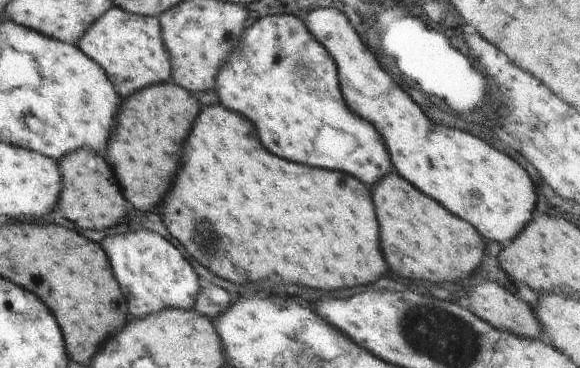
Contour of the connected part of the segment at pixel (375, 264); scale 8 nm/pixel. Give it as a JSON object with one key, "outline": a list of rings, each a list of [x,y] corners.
{"outline":[[[220,103],[202,106],[182,155],[176,187],[157,211],[166,229],[214,275],[252,288],[256,283],[258,287],[294,283],[322,291],[374,283],[386,275],[388,265],[380,251],[380,226],[372,194],[368,197],[369,187],[350,174],[314,169],[268,153],[256,137],[254,124]]]}

